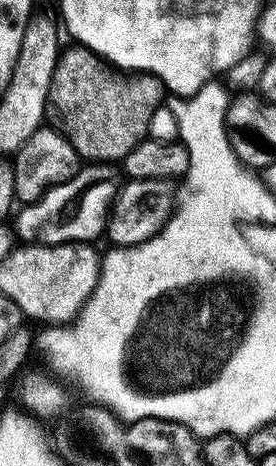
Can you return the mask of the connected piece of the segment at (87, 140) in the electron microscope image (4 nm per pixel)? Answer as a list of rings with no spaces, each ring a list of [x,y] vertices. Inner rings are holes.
[[[70,44],[58,56],[55,72],[51,78],[50,91],[47,94],[45,117],[76,148],[79,159],[90,164],[118,164],[128,156],[136,144],[140,144],[149,135],[149,122],[158,106],[163,105],[164,87],[154,74],[120,70],[110,65],[106,59],[92,52],[87,46]]]

